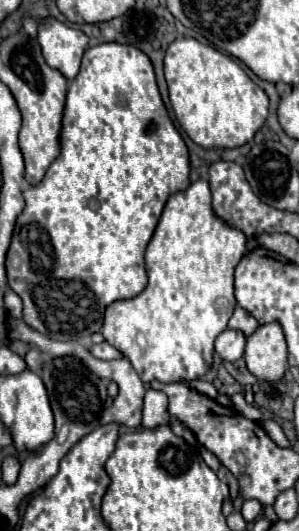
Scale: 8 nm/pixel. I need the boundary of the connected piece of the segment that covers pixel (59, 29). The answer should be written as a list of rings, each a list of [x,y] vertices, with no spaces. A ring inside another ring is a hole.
[[[44,19],[40,21],[38,41],[48,65],[72,81],[72,77],[80,71],[88,37],[80,29],[68,27],[56,19]]]

